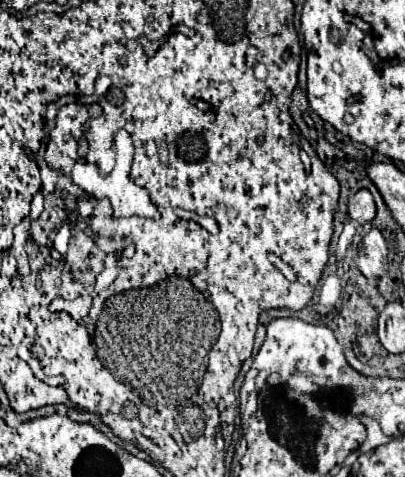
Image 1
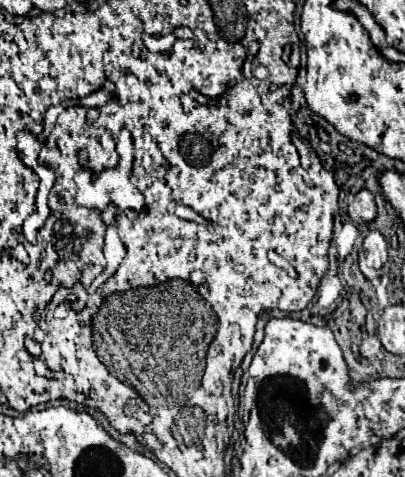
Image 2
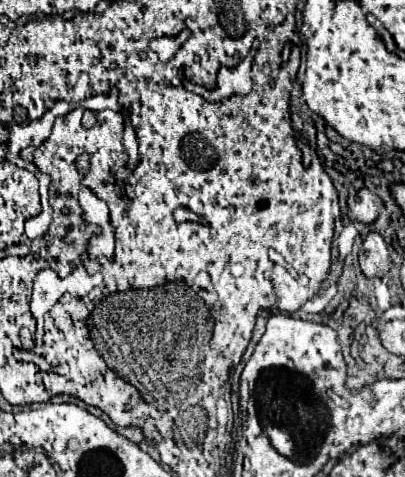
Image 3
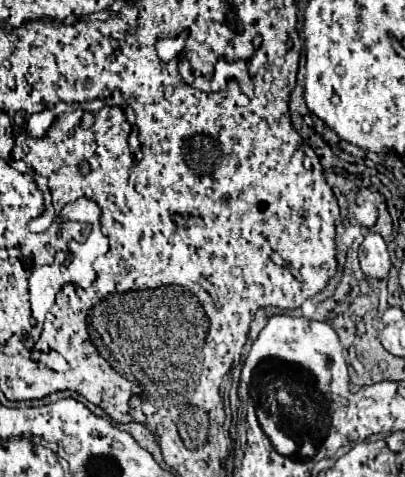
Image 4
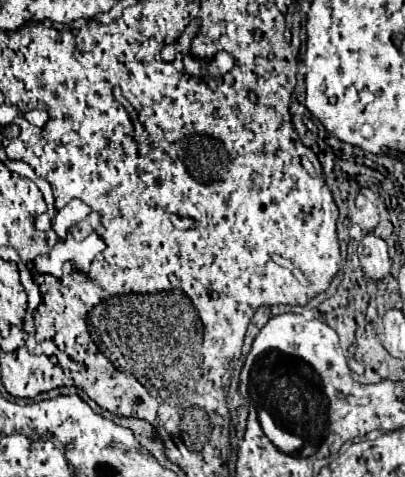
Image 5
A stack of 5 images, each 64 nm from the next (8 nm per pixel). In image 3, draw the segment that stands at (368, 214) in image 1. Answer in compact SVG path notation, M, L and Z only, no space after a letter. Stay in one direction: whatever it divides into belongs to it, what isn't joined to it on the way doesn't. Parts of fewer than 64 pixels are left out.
M362 188L357 194L356 206L352 208L352 218L362 224L372 224L379 216L377 196L367 188Z

